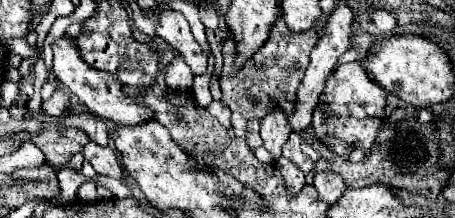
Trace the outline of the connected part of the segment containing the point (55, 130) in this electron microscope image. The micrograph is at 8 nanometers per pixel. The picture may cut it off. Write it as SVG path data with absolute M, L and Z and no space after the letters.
M42 122L42 132L30 134L30 140L44 152L46 162L54 168L62 168L90 142L80 128L64 126L62 122Z

